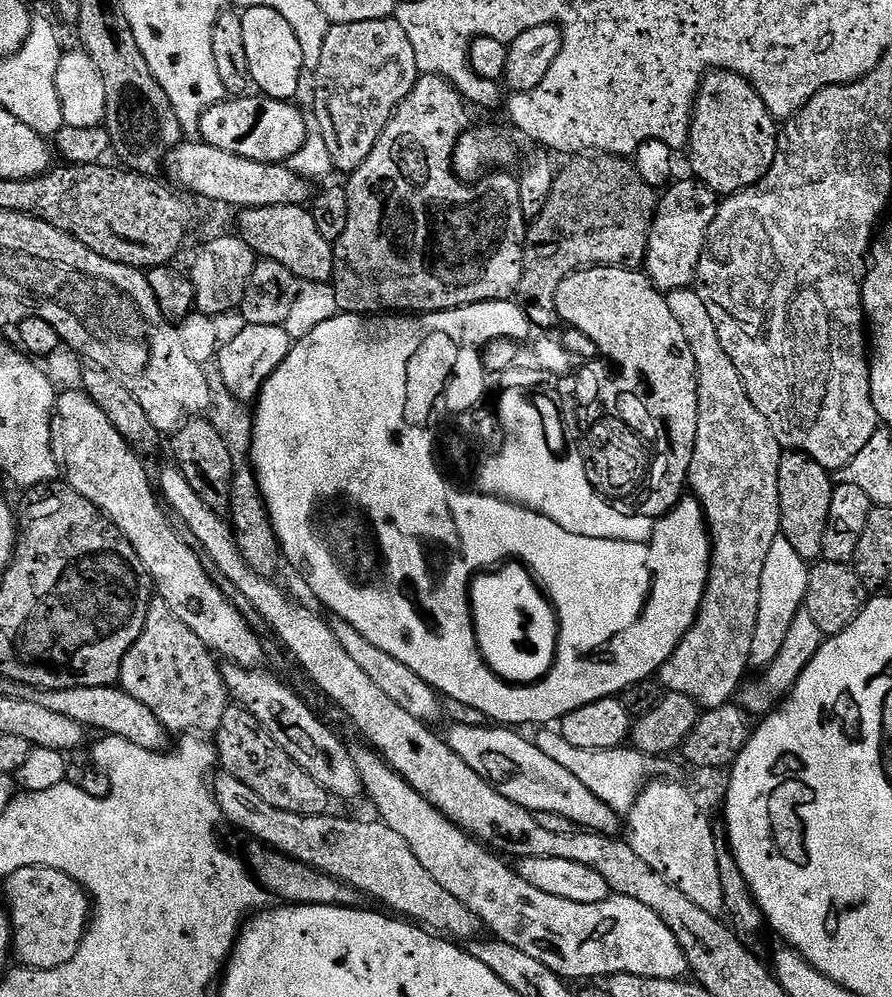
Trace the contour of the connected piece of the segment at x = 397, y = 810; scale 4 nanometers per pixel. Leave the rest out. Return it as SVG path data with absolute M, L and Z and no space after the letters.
M371 747L351 749L352 761L360 775L360 787L363 793L372 799L372 804L376 807L379 823L390 826L390 830L394 830L394 834L399 834L402 842L406 842L406 846L410 846L410 851L414 853L414 858L418 858L418 862L422 862L422 867L432 875L434 882L438 882L438 886L443 886L447 892L454 894L454 898L458 898L458 902L462 902L462 906L466 906L466 910L470 910L470 914L474 914L480 919L481 925L485 929L488 928L495 939L506 942L510 946L514 946L514 950L522 950L522 954L530 954L530 958L538 958L538 962L542 962L542 966L546 966L552 972L562 977L565 981L572 980L588 980L591 976L601 976L607 978L614 974L634 974L635 976L645 976L646 978L662 978L663 980L678 980L689 975L690 969L686 962L686 954L680 946L678 940L674 938L674 934L670 930L670 926L666 926L666 922L662 922L662 918L658 918L658 914L654 914L654 910L650 910L650 906L642 906L642 902L638 902L634 898L626 898L625 896L609 895L608 899L602 902L569 902L566 898L554 898L554 894L545 894L543 890L537 890L536 887L530 886L530 882L526 882L526 878L520 876L519 871L515 867L512 868L505 862L495 851L489 850L485 845L481 844L474 836L465 832L455 820L439 812L436 805L431 804L426 798L422 798L422 794L418 794L410 787L407 782L399 776L393 768L390 767L381 757L379 753Z

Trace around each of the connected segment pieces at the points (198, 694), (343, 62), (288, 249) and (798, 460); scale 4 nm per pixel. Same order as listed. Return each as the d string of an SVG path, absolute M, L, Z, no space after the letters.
M154 598L150 602L146 626L138 642L130 646L122 662L118 684L125 692L138 698L138 702L150 706L158 722L162 722L162 726L168 729L169 733L215 734L222 722L222 714L226 714L230 707L228 688L224 685L224 673L221 665L216 663L217 657L204 645L202 638L198 638L198 634L194 634L190 626L186 626L186 622L182 622L182 618L178 618L178 614L174 614L174 610L166 606L164 600Z
M395 18L371 20L370 22L354 22L335 24L329 27L325 45L322 46L321 59L314 69L316 76L316 97L311 106L314 109L319 125L322 126L323 137L326 138L327 149L337 173L351 174L370 158L370 150L378 142L382 130L396 113L396 108L414 90L422 73L414 53L414 46L400 23Z
M283 204L282 206L245 208L239 216L239 235L256 251L257 257L282 262L282 266L286 266L286 270L290 270L290 274L294 274L297 280L312 286L324 286L331 281L333 245L326 238L322 238L322 233L318 230L312 213L307 207L299 204Z
M799 450L781 455L778 466L778 502L780 503L780 535L798 550L802 559L819 561L822 557L822 534L830 514L830 498L834 487L829 469Z

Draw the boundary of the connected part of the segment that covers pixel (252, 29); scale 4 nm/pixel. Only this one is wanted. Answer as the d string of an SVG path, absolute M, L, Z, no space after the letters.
M266 6L245 8L242 12L242 35L255 91L272 100L295 101L295 96L300 92L300 79L306 75L306 69L302 62L302 49L298 47L298 37L294 35L290 22L286 22L278 10L270 10Z

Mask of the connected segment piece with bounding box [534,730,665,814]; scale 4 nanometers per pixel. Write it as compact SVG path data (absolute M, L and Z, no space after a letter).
M540 730L537 732L540 733L534 736L534 743L538 746L538 750L548 752L550 758L558 762L558 766L566 766L566 770L570 770L570 774L574 774L574 778L578 778L578 782L582 782L582 786L590 790L590 794L606 802L606 806L610 806L610 810L618 814L627 814L632 809L649 777L660 778L665 775L665 761L661 757L647 756L634 747L621 746L601 752L578 750L578 746L570 746L570 742L566 742L566 738L561 736L559 731Z

